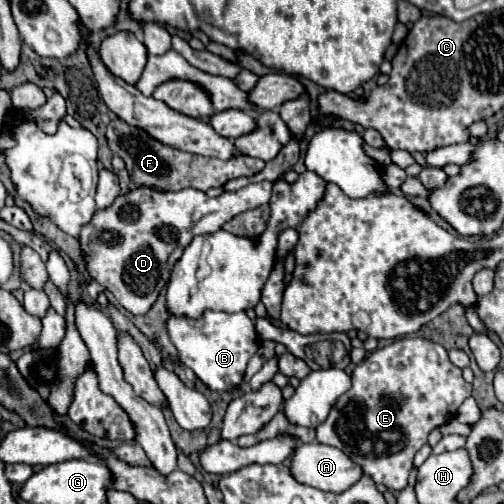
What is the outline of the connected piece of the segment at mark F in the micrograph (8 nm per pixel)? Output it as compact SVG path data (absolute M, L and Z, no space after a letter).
M112 119L106 129L106 139L108 147L114 155L118 155L128 169L130 183L132 187L150 187L156 191L180 191L184 187L194 187L200 191L208 191L210 187L222 187L226 181L234 177L250 177L256 175L262 167L264 161L252 159L248 155L240 155L236 159L216 159L216 157L204 157L204 155L194 155L188 151L180 151L176 147L164 145L150 137L146 131L128 125L122 119Z

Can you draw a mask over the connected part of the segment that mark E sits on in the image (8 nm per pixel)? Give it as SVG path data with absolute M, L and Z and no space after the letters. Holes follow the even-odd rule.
M406 337L400 341L394 341L382 349L372 351L354 371L352 371L352 387L338 397L336 405L332 407L326 421L322 421L316 427L316 439L320 443L332 445L342 449L352 461L360 463L362 471L366 475L372 475L372 479L380 485L386 485L388 489L402 491L408 485L408 475L412 469L414 453L426 445L428 433L448 419L452 419L460 407L460 403L472 395L472 385L464 381L462 371L448 359L448 351L424 337ZM368 437L372 441L372 451L362 453L360 443Z

